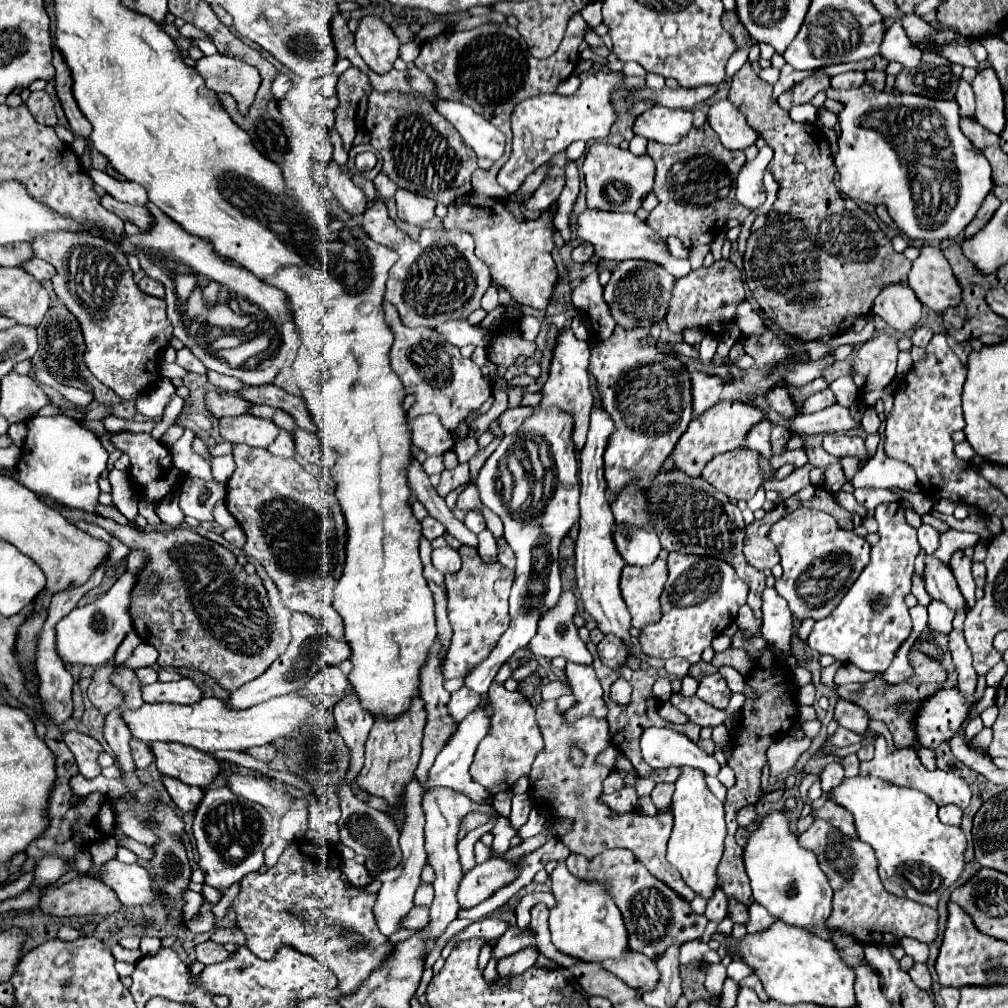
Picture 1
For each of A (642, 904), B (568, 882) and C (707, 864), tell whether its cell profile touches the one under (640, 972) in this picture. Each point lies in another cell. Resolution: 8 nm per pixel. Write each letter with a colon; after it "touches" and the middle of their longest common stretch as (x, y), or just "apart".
A: touches (643, 954)
B: touches (614, 956)
C: apart

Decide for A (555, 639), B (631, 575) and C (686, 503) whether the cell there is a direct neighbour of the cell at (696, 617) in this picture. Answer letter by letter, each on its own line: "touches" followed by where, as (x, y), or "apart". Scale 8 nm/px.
A: apart
B: touches (659, 597)
C: touches (720, 559)

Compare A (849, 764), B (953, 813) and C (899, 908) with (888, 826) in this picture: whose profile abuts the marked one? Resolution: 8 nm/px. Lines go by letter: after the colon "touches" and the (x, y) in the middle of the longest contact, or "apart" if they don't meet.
A: touches (851, 776)
B: touches (945, 823)
C: touches (882, 882)

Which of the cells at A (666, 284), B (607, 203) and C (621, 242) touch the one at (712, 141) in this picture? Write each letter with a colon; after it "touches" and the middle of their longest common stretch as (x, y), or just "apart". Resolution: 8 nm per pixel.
A: apart
B: touches (655, 168)
C: touches (655, 231)

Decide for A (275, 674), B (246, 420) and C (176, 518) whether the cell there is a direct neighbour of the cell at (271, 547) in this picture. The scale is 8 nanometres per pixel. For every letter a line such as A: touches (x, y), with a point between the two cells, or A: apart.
A: touches (324, 628)
B: touches (250, 445)
C: apart

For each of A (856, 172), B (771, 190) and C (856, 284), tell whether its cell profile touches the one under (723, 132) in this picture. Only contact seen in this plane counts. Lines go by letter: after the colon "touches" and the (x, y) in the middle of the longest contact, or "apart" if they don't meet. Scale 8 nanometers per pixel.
A: apart
B: apart
C: touches (744, 116)

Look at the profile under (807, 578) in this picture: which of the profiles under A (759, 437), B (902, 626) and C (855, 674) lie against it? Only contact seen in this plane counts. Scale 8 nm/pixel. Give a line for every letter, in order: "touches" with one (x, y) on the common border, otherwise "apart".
A: apart
B: touches (848, 588)
C: apart

